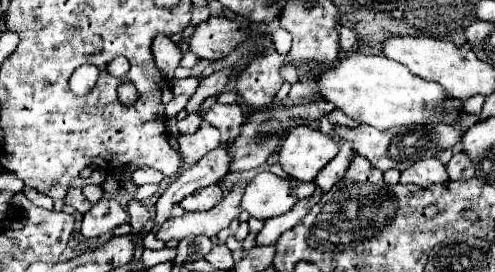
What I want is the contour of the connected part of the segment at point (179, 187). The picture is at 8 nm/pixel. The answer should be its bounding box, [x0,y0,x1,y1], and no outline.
[155,142,231,226]

